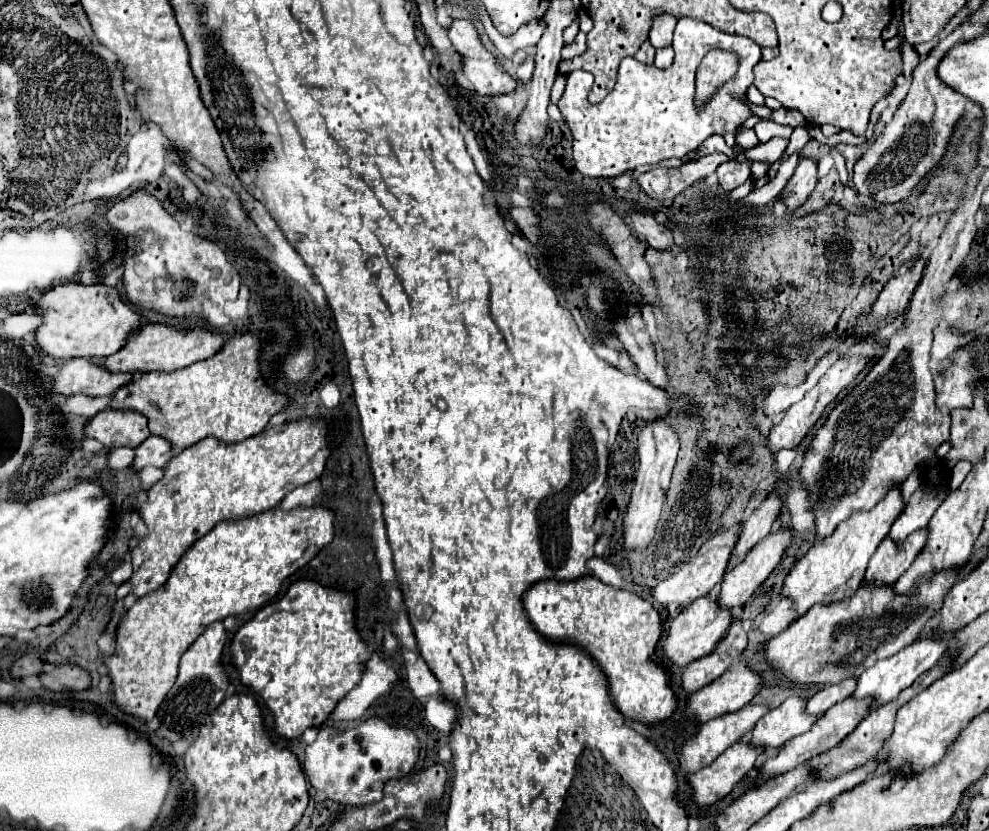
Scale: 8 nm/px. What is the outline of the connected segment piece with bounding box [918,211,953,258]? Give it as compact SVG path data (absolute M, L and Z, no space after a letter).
M953 211L944 212L929 218L927 225L920 235L918 255L925 256L925 258L929 257L933 248L937 246L942 230L947 226L952 214Z

